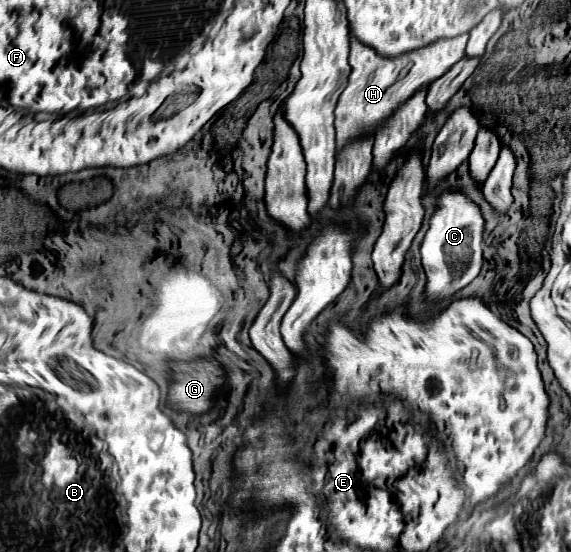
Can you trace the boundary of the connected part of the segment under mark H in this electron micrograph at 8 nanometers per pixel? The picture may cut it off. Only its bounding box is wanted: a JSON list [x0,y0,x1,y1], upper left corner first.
[336,34,468,152]

